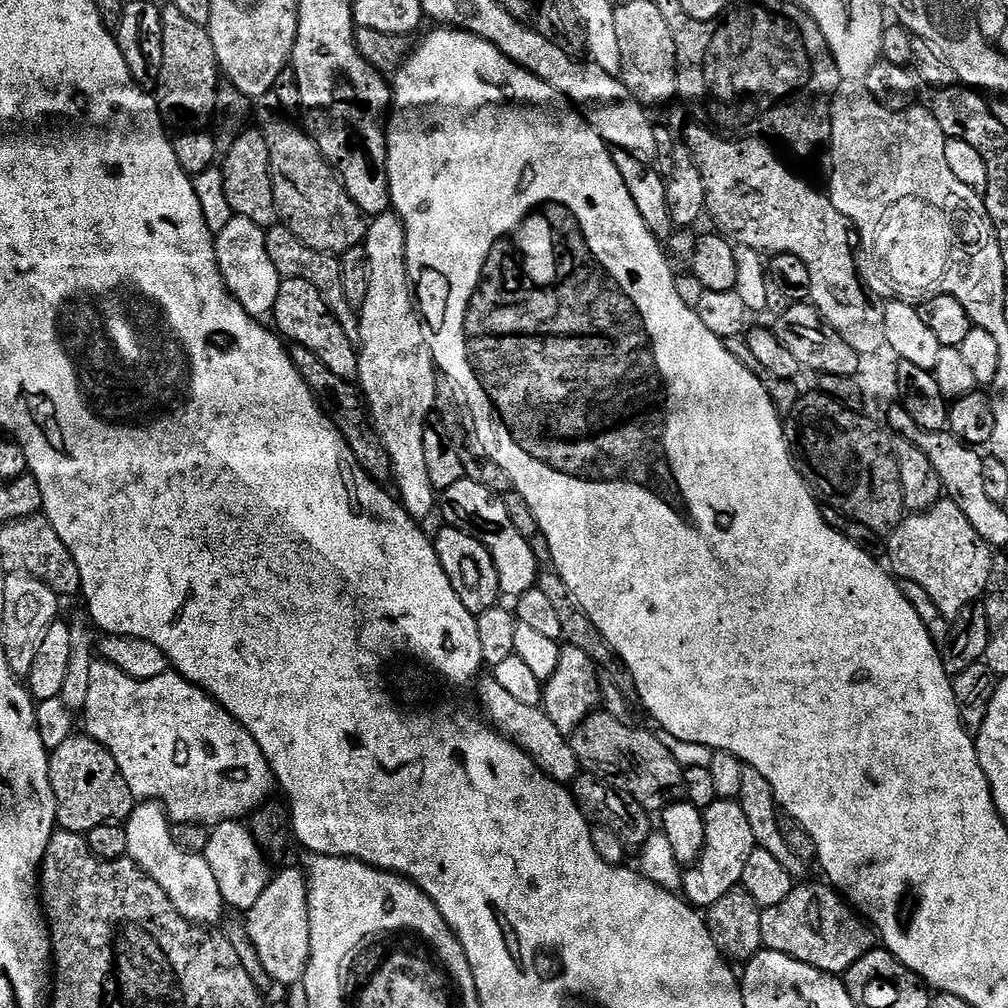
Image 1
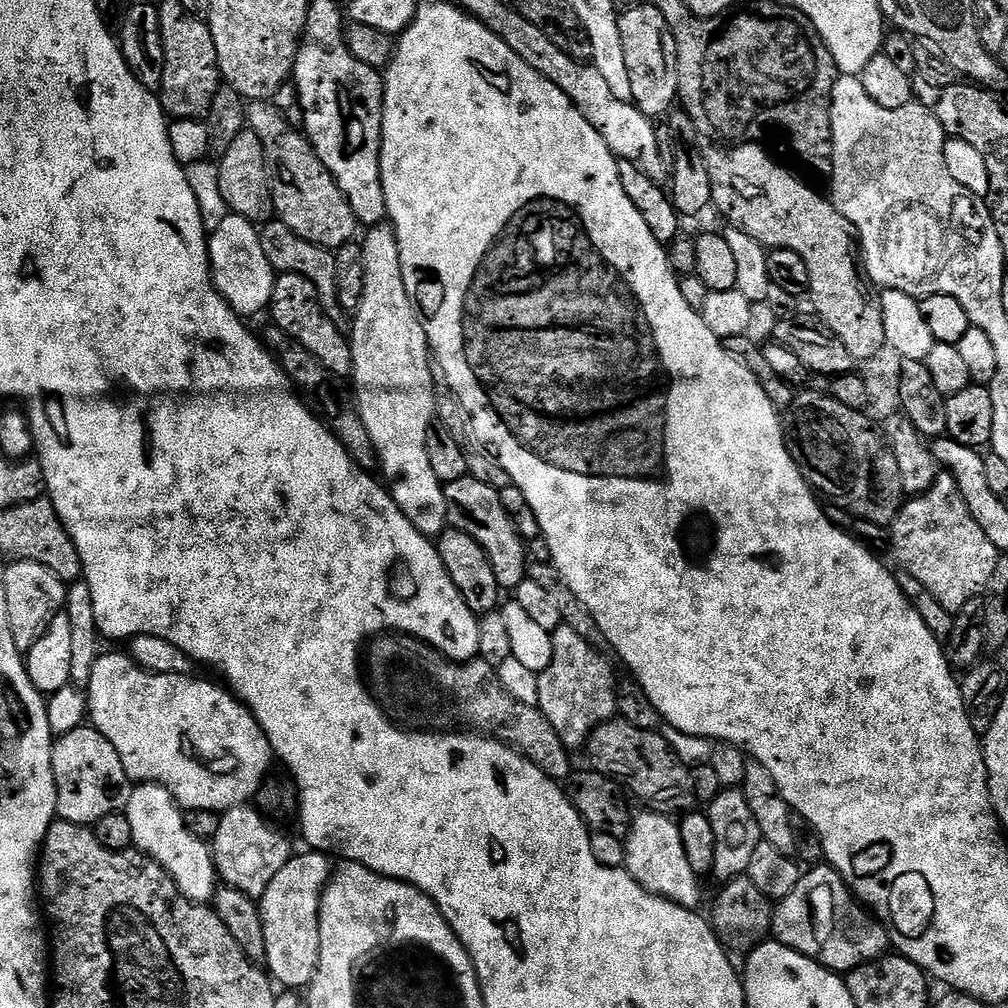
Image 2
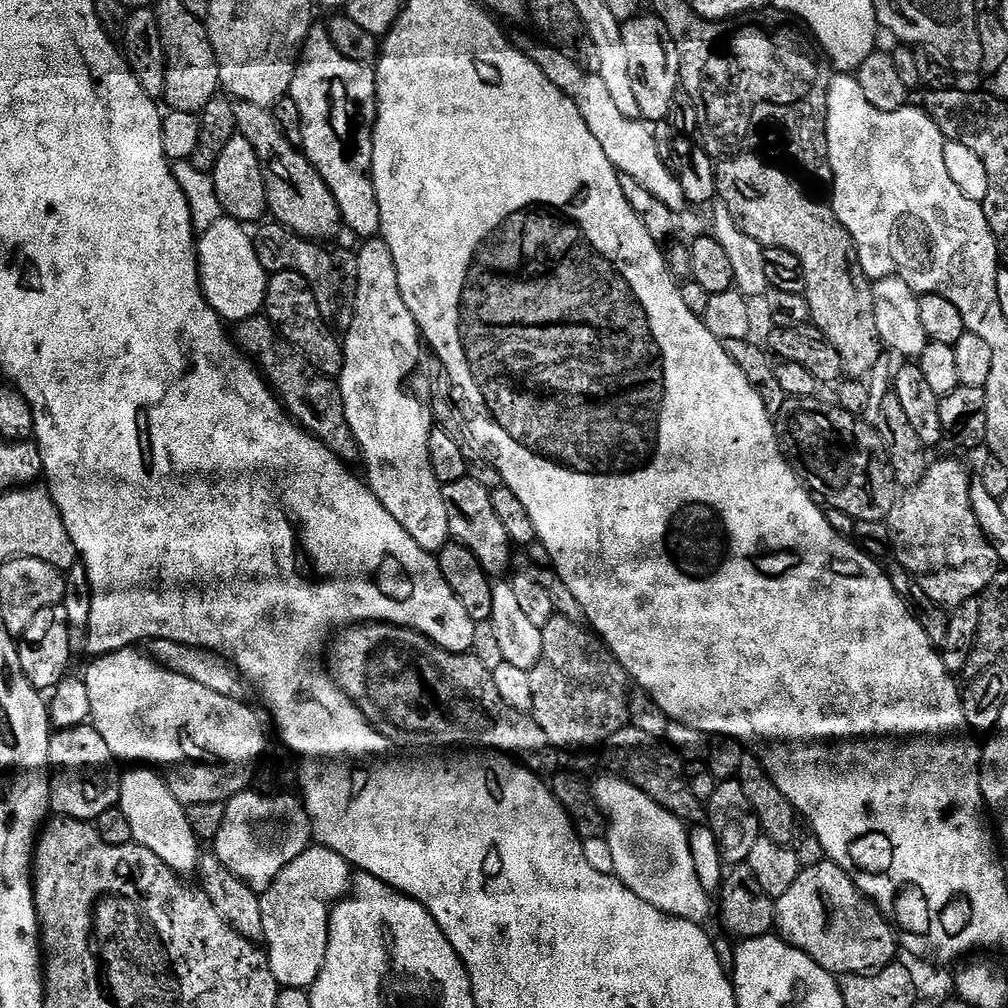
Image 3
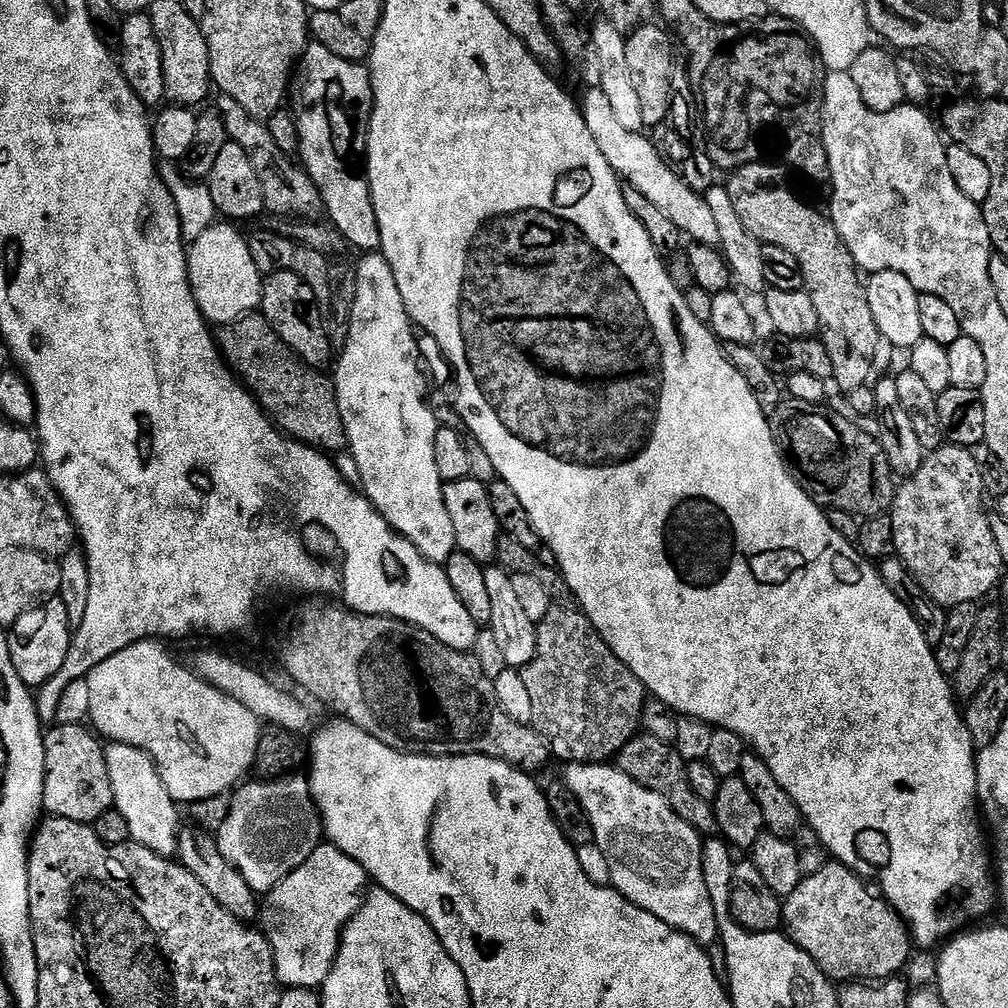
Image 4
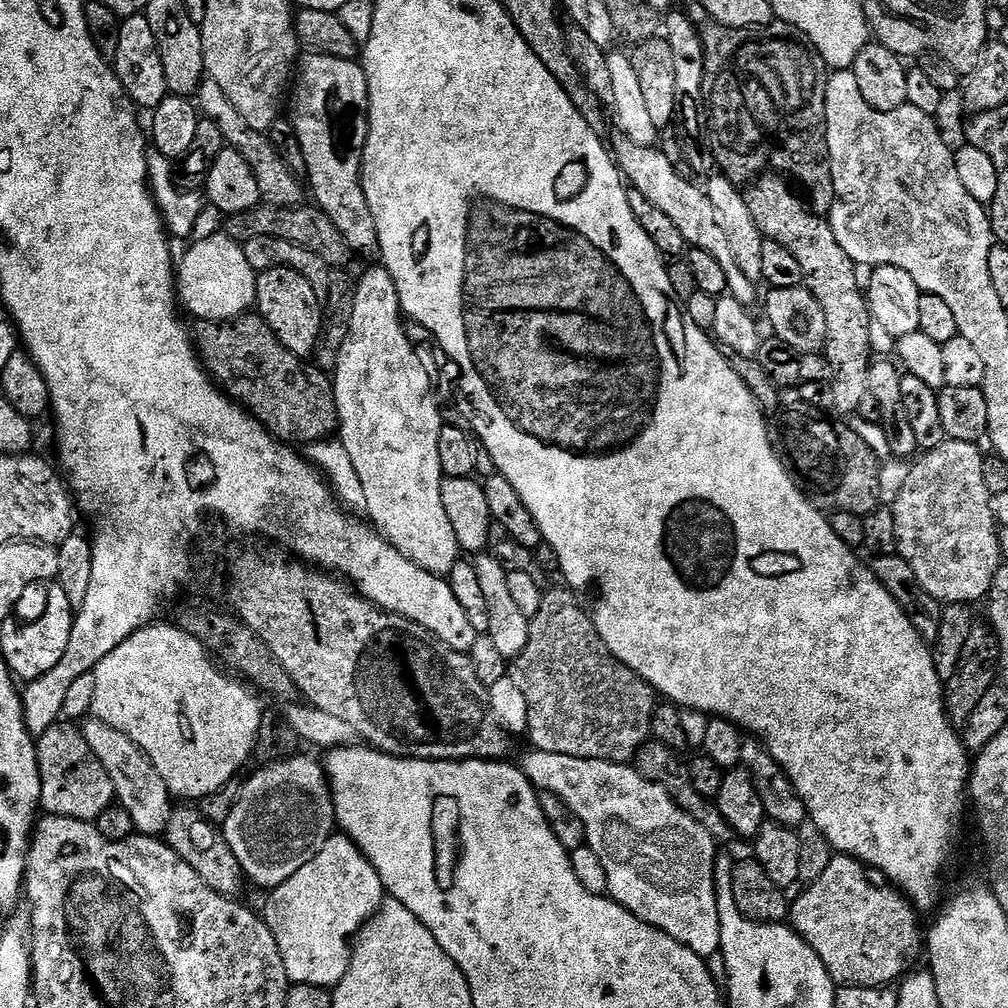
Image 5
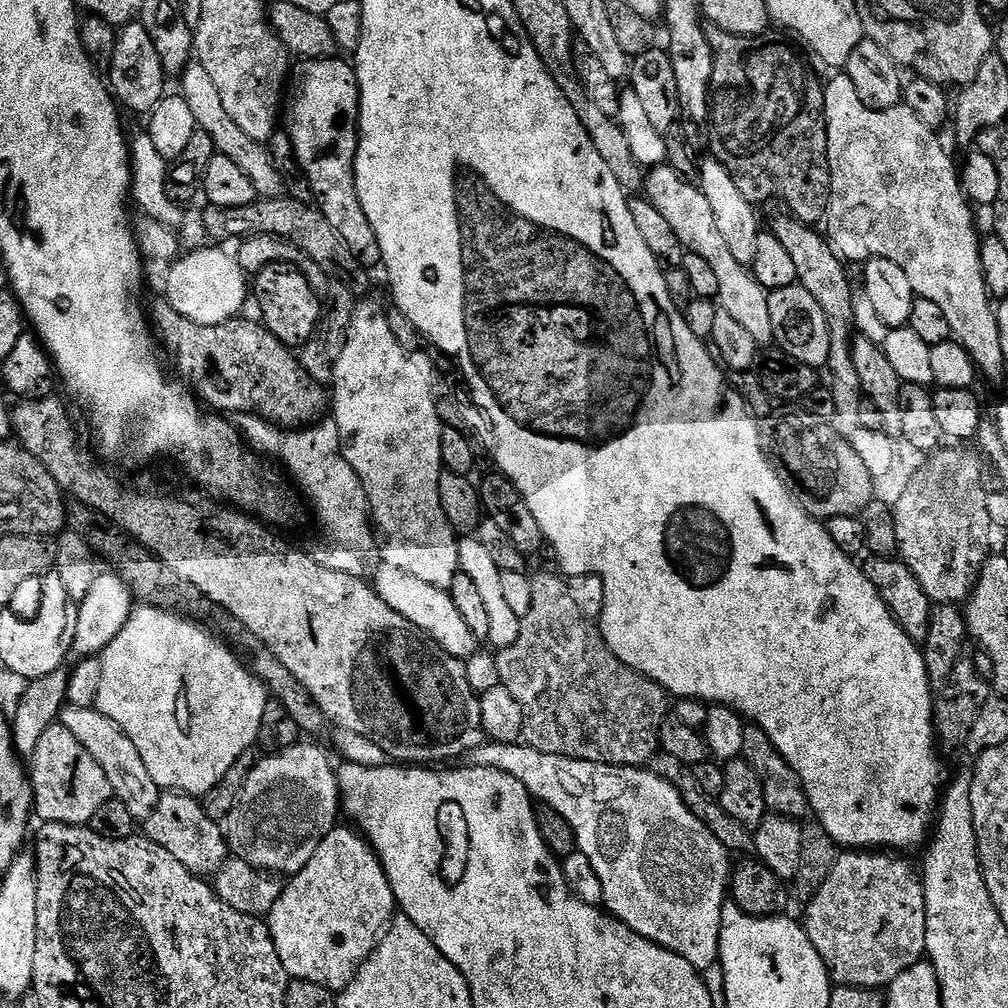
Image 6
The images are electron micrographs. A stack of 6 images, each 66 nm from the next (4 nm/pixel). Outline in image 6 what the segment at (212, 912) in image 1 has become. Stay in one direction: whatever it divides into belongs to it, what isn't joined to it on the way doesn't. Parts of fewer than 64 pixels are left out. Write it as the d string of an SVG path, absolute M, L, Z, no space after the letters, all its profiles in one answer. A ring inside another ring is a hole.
M94 706L65 707L60 714L59 723L64 724L66 730L70 730L70 734L74 734L74 738L78 738L78 742L82 742L82 746L86 746L90 754L94 754L98 766L106 770L106 778L112 787L113 797L126 805L126 810L134 814L136 821L147 820L160 800L162 790L154 782L154 778L150 778L150 770L146 770L146 762L142 762L142 754L138 754L134 742L130 742L130 738L122 734L122 726L118 726L118 722L110 722L110 718L106 718L106 714L102 714Z

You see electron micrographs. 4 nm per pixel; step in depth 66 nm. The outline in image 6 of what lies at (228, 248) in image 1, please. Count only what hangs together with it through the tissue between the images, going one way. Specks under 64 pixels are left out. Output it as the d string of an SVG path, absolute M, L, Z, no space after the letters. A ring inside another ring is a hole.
M208 246L200 248L189 256L181 255L171 265L168 281L164 284L166 303L182 318L190 318L190 322L198 322L198 326L218 326L227 320L235 320L241 315L244 303L250 300L250 280L240 269L231 251L223 252L223 247Z

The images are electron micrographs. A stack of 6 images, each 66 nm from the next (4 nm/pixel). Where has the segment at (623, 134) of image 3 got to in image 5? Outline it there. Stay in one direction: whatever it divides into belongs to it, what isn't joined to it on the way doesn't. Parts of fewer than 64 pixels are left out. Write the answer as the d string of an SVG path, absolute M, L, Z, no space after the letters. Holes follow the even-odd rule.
M617 135L616 148L614 147L614 159L622 173L623 179L627 181L633 188L637 188L642 194L646 194L646 198L650 198L650 202L654 202L654 206L658 206L658 210L662 210L662 214L666 214L674 221L674 226L678 226L685 245L697 248L698 250L706 250L706 254L711 254L713 258L718 258L719 265L726 272L726 282L728 283L727 295L733 296L740 304L752 306L756 300L757 281L746 278L746 274L742 274L742 270L738 270L738 262L734 262L734 253L730 250L730 242L726 242L726 234L722 234L722 226L718 226L718 214L714 214L714 206L710 206L710 198L707 191L703 187L695 188L687 175L679 176L676 168L672 165L672 160L664 152L659 152L659 147L653 146L637 146L634 142L630 142L625 136Z

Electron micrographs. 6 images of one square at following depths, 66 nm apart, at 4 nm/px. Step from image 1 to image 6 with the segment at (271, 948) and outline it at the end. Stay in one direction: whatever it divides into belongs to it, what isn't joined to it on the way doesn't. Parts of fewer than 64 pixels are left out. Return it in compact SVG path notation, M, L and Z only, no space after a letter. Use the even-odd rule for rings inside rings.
M337 826L333 828L330 834L326 834L326 838L322 838L322 846L318 846L318 850L314 850L314 858L310 858L310 862L306 862L306 866L302 871L296 873L283 885L280 897L274 902L274 906L269 910L266 917L266 923L270 934L274 938L274 946L278 950L278 958L282 958L282 966L288 971L292 980L305 980L306 982L314 982L323 988L331 988L333 990L342 990L352 979L355 978L356 972L360 967L371 958L372 952L380 942L380 937L384 935L386 929L391 925L394 917L397 915L396 899L392 893L390 882L386 878L384 868L380 865L380 860L376 857L376 853L372 850L372 845L364 839L363 835L355 827Z

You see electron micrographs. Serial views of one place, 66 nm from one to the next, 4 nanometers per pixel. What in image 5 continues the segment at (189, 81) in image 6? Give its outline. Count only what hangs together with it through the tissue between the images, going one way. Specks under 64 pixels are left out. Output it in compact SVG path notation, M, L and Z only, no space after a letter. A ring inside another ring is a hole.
M208 78L201 83L198 89L199 96L199 111L207 119L215 120L222 130L225 141L231 147L238 149L242 154L242 158L246 158L246 162L250 162L250 170L254 170L254 178L258 182L261 201L266 204L273 204L274 206L282 206L283 208L297 207L303 201L300 199L306 196L305 189L302 187L301 181L297 176L290 174L288 167L280 161L280 155L274 150L274 146L267 135L263 132L252 132L241 121L238 112L224 97L222 90L214 80ZM300 184L302 189L300 189Z

